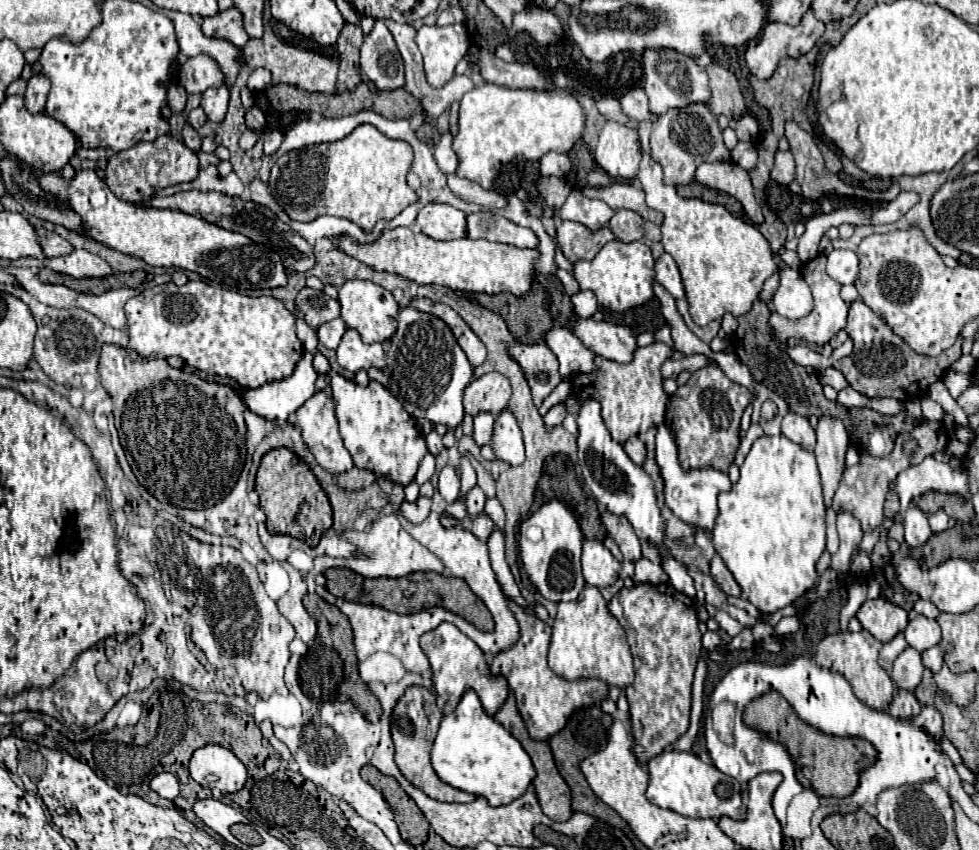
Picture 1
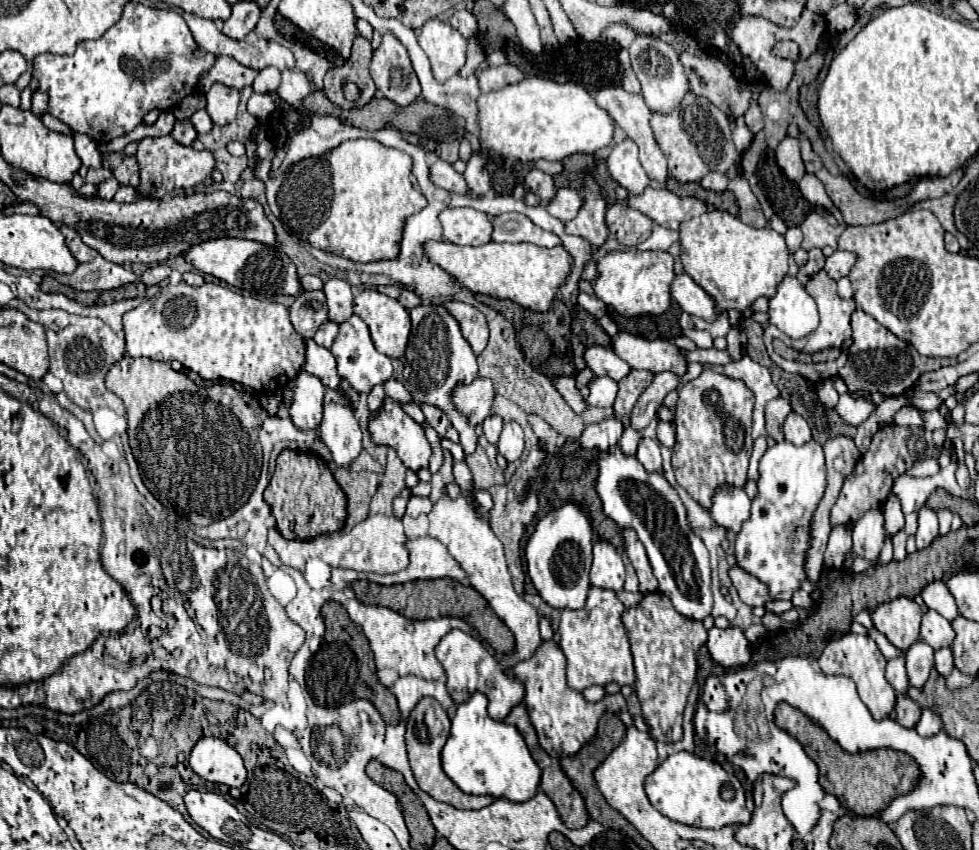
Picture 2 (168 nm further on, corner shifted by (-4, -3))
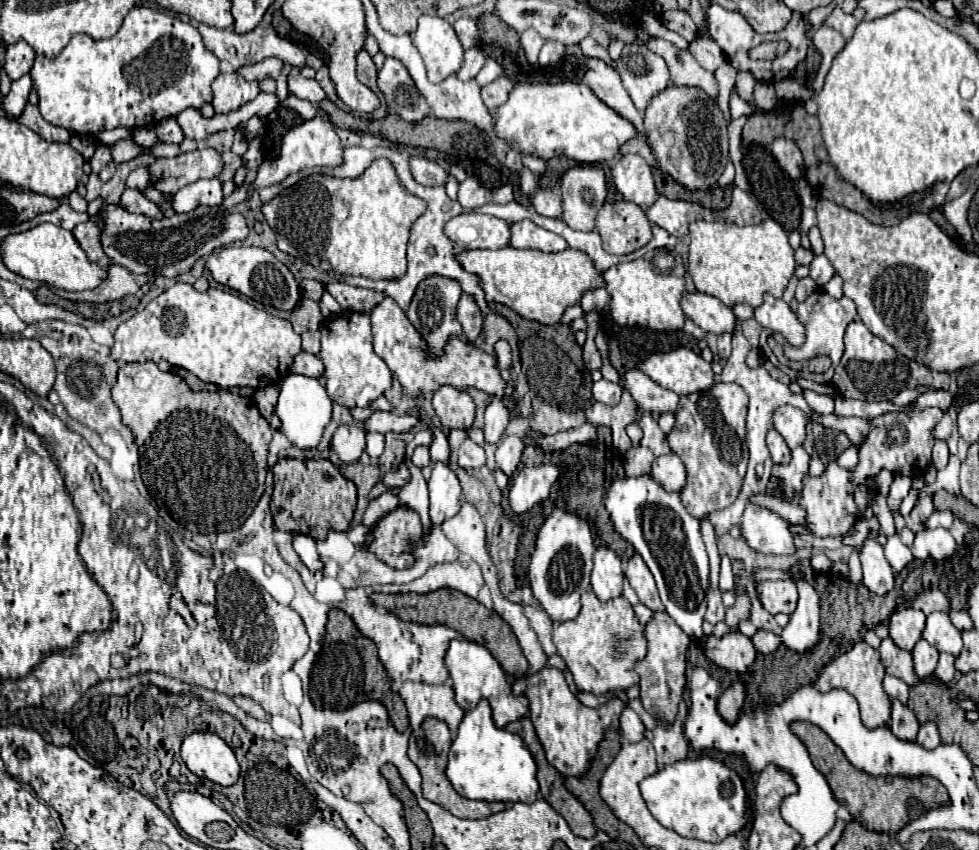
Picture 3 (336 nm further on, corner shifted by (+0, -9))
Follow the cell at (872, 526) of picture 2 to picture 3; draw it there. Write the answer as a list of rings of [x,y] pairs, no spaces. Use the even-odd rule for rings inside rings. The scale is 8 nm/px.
[[[869,534],[869,538],[863,542],[863,548],[859,552],[861,564],[863,564],[863,584],[873,594],[887,594],[893,588],[895,572],[885,560],[883,546],[875,542],[875,534]]]

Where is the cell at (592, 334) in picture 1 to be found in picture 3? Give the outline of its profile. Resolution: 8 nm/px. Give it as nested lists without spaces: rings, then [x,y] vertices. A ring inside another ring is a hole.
[[[677,348],[667,354],[651,354],[639,364],[659,386],[679,396],[709,390],[715,384],[711,364],[689,348]]]

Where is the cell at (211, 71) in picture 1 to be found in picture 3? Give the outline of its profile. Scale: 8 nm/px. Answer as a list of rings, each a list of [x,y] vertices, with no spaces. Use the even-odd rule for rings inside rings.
[[[265,58],[257,64],[249,64],[239,68],[237,72],[245,78],[245,80],[265,80],[265,78],[277,78],[283,70],[283,60],[279,58]]]

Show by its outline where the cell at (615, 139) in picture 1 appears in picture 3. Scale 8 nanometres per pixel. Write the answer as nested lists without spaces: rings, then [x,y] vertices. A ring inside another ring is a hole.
[[[637,154],[623,156],[613,168],[613,182],[625,200],[647,210],[659,198],[651,174],[651,166]]]

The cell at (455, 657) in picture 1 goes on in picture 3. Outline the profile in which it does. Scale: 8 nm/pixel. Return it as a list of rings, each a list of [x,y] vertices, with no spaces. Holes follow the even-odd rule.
[[[453,640],[449,644],[445,664],[449,668],[451,680],[453,680],[453,690],[455,690],[455,700],[463,710],[473,710],[483,698],[489,700],[493,708],[493,720],[497,728],[505,728],[507,724],[529,716],[529,700],[527,698],[515,698],[511,692],[511,684],[507,682],[505,670],[499,666],[499,662],[491,656],[491,652],[471,640]]]

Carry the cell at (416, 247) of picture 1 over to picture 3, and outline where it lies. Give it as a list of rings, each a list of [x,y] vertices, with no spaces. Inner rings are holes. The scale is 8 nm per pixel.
[[[499,248],[499,250],[465,250],[457,256],[467,272],[473,272],[481,278],[489,302],[499,302],[515,310],[527,320],[541,324],[557,324],[563,312],[569,306],[581,302],[581,296],[587,290],[603,288],[603,272],[599,272],[593,260],[581,252],[567,248],[557,254],[545,254],[541,250],[517,250],[517,248]]]

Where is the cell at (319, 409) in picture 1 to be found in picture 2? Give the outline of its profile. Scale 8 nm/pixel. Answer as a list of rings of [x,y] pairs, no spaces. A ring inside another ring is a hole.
[[[325,402],[317,432],[321,442],[325,442],[325,446],[331,450],[337,466],[347,468],[363,450],[359,422],[355,420],[351,408],[347,408],[345,404]]]

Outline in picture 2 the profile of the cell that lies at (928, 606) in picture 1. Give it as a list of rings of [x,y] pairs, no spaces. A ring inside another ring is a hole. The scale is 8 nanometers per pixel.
[[[943,582],[927,584],[921,590],[921,598],[923,598],[923,602],[925,602],[927,608],[939,612],[947,620],[953,620],[953,618],[959,616],[957,606],[955,606],[955,600],[953,600],[953,596],[949,596],[949,590],[945,588]]]

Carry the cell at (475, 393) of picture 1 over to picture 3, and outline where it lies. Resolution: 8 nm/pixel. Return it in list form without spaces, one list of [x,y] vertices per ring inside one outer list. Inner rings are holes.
[[[441,386],[433,396],[433,410],[445,428],[467,430],[475,418],[475,404],[467,392],[453,390],[453,386]]]

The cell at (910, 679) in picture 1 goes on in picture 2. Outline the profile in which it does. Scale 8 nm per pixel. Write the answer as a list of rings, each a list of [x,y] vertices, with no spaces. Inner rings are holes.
[[[915,642],[907,652],[907,678],[909,678],[909,686],[921,688],[927,678],[929,678],[929,670],[933,668],[933,648],[929,648],[929,644],[925,642]]]

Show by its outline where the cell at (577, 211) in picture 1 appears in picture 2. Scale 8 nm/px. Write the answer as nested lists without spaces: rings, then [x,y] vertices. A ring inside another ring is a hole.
[[[561,188],[557,190],[557,200],[553,200],[553,204],[547,204],[547,212],[555,218],[559,218],[561,222],[569,222],[577,216],[579,208],[583,206],[583,194],[579,190],[573,188]]]

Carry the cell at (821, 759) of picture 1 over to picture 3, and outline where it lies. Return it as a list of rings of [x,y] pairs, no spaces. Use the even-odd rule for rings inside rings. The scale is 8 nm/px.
[[[795,722],[791,726],[793,734],[797,734],[803,744],[809,750],[809,756],[815,764],[815,768],[827,778],[835,798],[839,804],[843,804],[853,818],[857,818],[867,830],[885,832],[885,834],[897,834],[907,822],[923,816],[925,812],[941,806],[949,806],[949,794],[945,786],[929,776],[921,778],[875,778],[863,770],[857,770],[841,752],[839,746],[833,744],[833,740],[817,726],[809,722]]]

